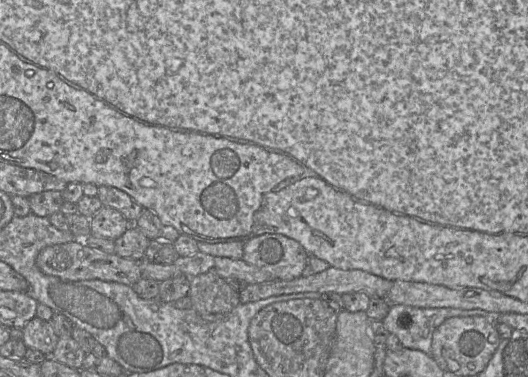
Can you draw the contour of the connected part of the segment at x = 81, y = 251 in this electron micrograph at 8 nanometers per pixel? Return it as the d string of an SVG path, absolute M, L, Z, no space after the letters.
M76 240L44 248L36 258L36 265L44 274L64 280L98 279L133 286L142 277L141 261L95 250L88 247L84 240Z

